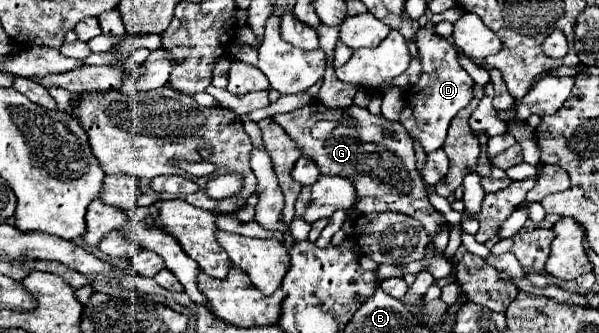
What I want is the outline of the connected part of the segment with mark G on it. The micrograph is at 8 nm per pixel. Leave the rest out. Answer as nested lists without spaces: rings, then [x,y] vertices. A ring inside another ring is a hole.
[[[313,100],[311,104],[287,114],[275,114],[273,120],[291,136],[291,140],[297,142],[303,156],[311,158],[317,164],[321,174],[337,174],[353,182],[355,190],[359,192],[359,198],[355,202],[355,208],[359,212],[403,212],[419,220],[429,236],[435,236],[439,226],[445,222],[443,214],[437,212],[427,200],[423,178],[415,170],[413,138],[399,122],[391,122],[385,116],[375,116],[367,108],[359,106],[353,106],[351,110],[329,110],[319,100]],[[341,114],[353,116],[357,120],[357,126],[351,128],[339,124]],[[321,120],[333,120],[337,122],[337,126],[325,140],[315,140],[311,136],[311,128],[315,126],[315,122]],[[383,130],[395,132],[395,138],[385,138]]]

